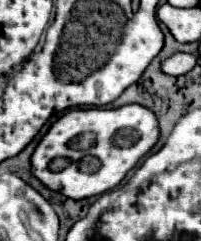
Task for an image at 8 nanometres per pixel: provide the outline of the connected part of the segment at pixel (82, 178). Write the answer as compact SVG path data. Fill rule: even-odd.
M123 105L119 109L73 109L61 115L49 131L37 143L31 155L31 173L49 189L63 193L69 199L87 199L101 195L113 187L117 187L129 169L137 165L137 161L149 153L149 149L159 139L157 117L143 105ZM119 129L135 129L139 133L139 141L133 147L121 149L113 145L113 135ZM55 157L69 159L69 167L61 173L51 173L49 163Z

